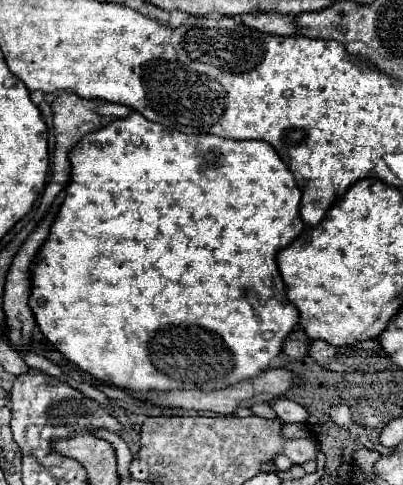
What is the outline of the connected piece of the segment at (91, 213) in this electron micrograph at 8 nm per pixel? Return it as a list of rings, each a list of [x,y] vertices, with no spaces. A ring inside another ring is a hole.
[[[133,111],[127,119],[115,119],[107,127],[89,133],[89,137],[83,137],[69,159],[73,165],[71,183],[65,189],[65,199],[51,227],[51,233],[31,265],[33,285],[29,307],[35,315],[35,321],[39,319],[43,337],[69,363],[77,365],[91,377],[137,393],[167,389],[215,391],[263,373],[271,359],[281,355],[285,337],[299,323],[295,305],[285,297],[285,285],[277,267],[277,253],[305,229],[299,217],[299,185],[295,185],[293,173],[287,169],[275,149],[265,141],[235,141],[217,135],[183,135],[159,123],[147,121],[141,113]],[[265,331],[273,331],[275,337],[265,339]]]

